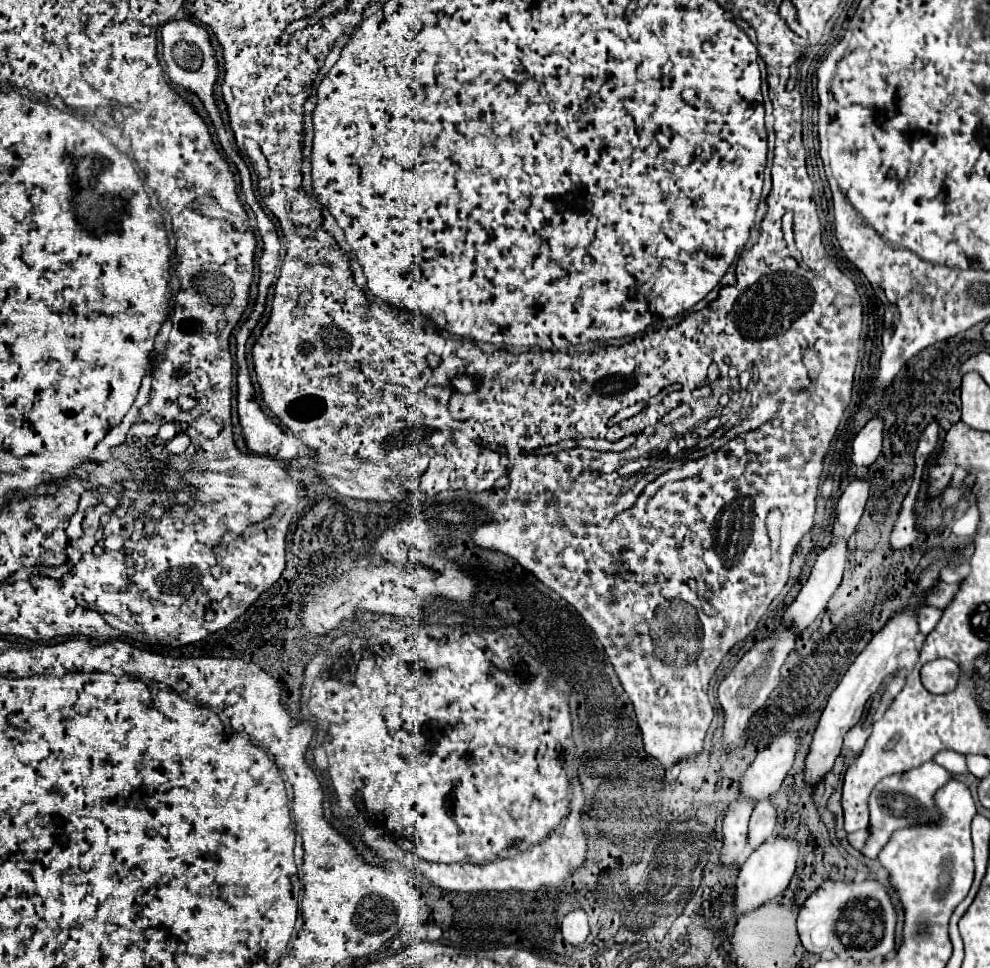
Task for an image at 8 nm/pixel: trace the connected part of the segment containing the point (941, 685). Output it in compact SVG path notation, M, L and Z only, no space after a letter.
M937 659L921 669L921 681L927 691L931 693L949 693L949 689L955 689L959 677L959 669L949 659Z

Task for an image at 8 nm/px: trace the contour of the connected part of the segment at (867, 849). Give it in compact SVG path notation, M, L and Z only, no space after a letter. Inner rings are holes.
M933 761L925 763L917 769L911 769L911 771L893 775L893 777L885 777L885 781L881 781L869 797L869 809L871 809L869 831L871 831L871 835L865 843L865 847L861 849L861 853L875 859L879 855L879 851L889 843L889 839L895 831L941 821L941 813L935 805L935 793L951 779L953 779L953 773L949 773L945 767L941 767Z

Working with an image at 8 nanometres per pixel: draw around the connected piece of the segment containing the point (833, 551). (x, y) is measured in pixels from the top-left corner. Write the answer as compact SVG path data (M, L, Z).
M831 545L817 557L817 563L813 565L813 571L811 571L807 583L803 585L797 599L785 609L785 615L783 615L785 625L793 627L793 633L797 633L797 635L803 633L817 619L817 615L825 609L825 605L829 603L829 599L833 597L833 593L837 591L837 587L841 583L845 561L847 561L847 545Z

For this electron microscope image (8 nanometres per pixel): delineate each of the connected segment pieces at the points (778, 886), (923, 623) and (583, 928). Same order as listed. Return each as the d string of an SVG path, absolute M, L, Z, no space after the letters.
M775 837L775 839L765 841L763 845L759 845L757 851L753 851L739 869L737 893L735 893L737 911L745 913L751 909L757 909L759 905L771 901L779 893L783 893L795 873L797 859L799 859L799 841L793 837Z
M925 607L925 609L921 609L921 617L919 617L919 631L923 633L923 635L927 635L927 633L931 633L933 629L935 629L935 625L937 625L937 621L941 619L941 615L943 615L943 609L937 609L937 607Z
M575 909L575 911L567 913L565 919L563 919L563 925L561 925L561 931L563 931L563 939L567 943L581 945L589 935L589 923L587 923L585 911Z

